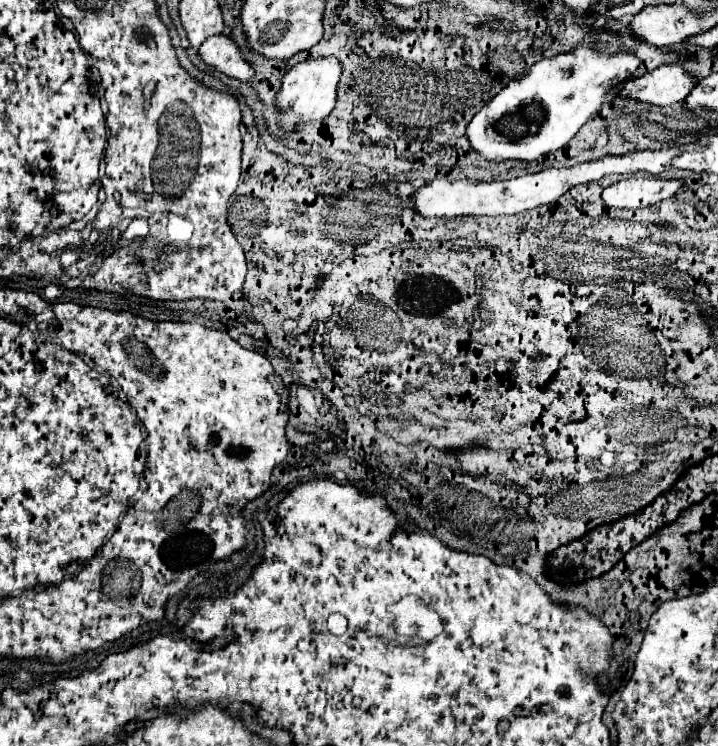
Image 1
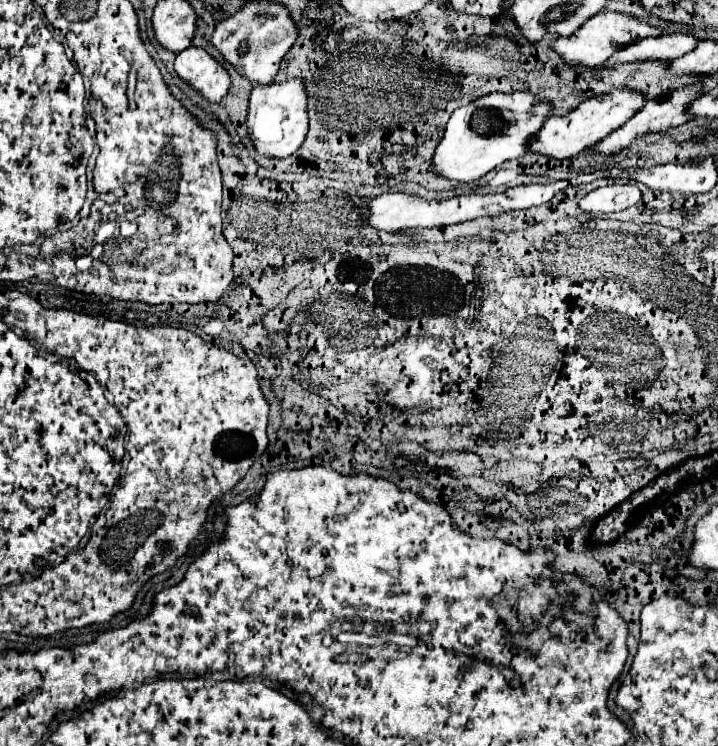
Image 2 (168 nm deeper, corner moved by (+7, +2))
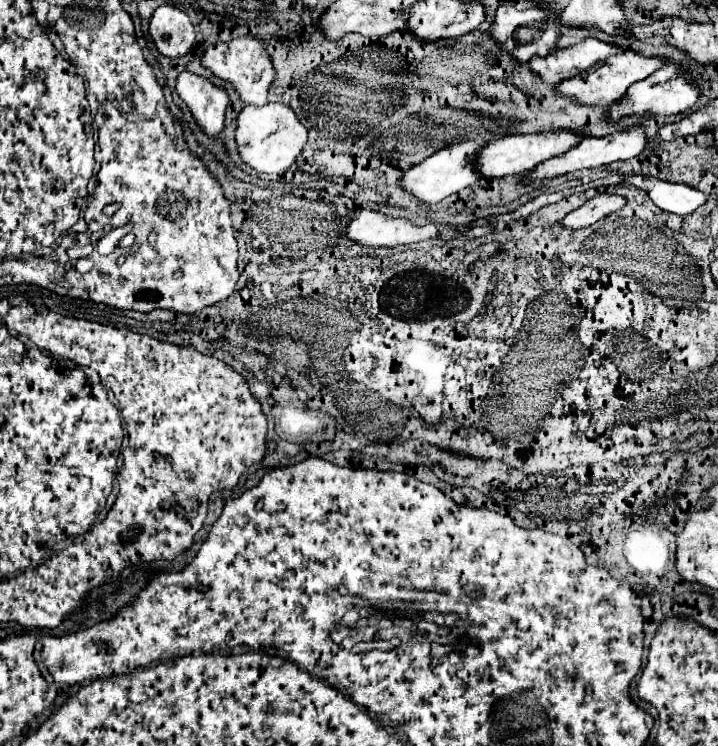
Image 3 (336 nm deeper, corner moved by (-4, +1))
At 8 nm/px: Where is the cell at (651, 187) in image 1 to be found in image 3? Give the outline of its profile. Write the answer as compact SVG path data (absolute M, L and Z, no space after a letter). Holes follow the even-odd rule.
M600 193L594 199L586 201L582 207L578 207L576 211L568 213L562 221L560 227L568 229L568 231L578 231L584 227L594 225L596 221L600 221L602 217L606 217L612 211L618 211L620 207L624 207L626 199L620 195L608 195L608 193Z

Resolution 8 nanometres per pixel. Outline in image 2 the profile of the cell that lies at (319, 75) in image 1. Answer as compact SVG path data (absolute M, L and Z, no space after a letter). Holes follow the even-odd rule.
M305 78L271 82L269 86L253 86L249 100L249 116L245 124L255 148L263 156L287 158L293 152L297 152L309 130Z

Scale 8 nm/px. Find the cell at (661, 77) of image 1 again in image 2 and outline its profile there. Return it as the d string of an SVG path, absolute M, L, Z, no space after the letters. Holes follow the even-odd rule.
M613 90L613 94L605 94L605 98L587 98L585 102L581 102L581 106L567 112L565 116L549 118L537 138L531 140L529 150L553 158L577 156L581 150L585 150L585 146L593 146L593 142L599 142L617 126L623 126L623 122L633 118L633 114L637 114L637 110L641 110L647 100L647 96L633 94L633 90Z

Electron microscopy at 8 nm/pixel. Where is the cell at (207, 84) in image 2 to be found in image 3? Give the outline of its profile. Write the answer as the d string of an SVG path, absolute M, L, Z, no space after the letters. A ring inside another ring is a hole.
M182 71L176 81L176 93L190 109L194 123L208 137L218 137L224 129L224 113L230 103L224 89L214 87L204 77Z

